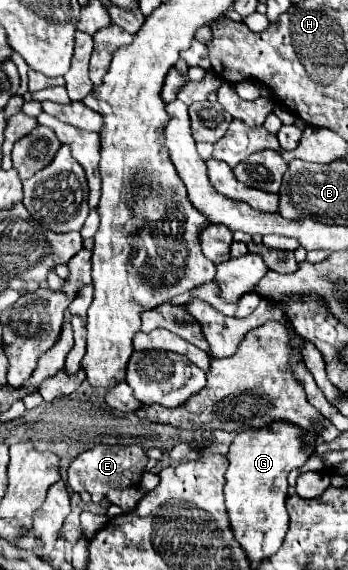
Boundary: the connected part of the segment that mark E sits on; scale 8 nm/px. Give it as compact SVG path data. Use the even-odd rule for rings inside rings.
M94 446L78 454L72 464L68 466L68 486L74 492L88 492L92 496L92 502L100 502L106 498L106 492L110 488L130 488L136 486L140 474L144 472L148 458L146 452L140 446Z

